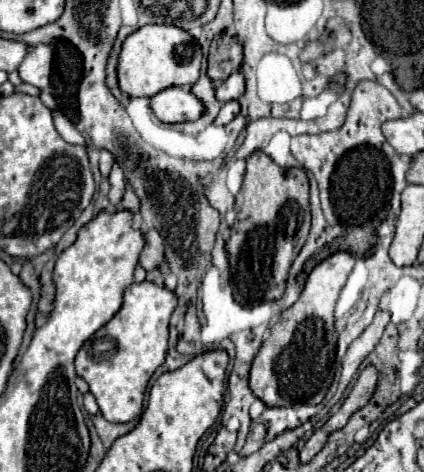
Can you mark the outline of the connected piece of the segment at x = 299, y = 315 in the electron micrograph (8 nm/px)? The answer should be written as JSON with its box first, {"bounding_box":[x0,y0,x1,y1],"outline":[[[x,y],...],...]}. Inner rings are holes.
{"bounding_box":[250,252,354,406],"outline":[[[336,252],[334,256],[320,262],[308,276],[306,286],[294,306],[280,314],[280,320],[270,328],[268,340],[262,342],[252,368],[250,368],[250,390],[266,406],[290,406],[296,402],[320,404],[334,378],[334,360],[336,360],[336,330],[334,330],[334,306],[340,290],[346,284],[348,274],[354,268],[354,256],[348,252]]]}

